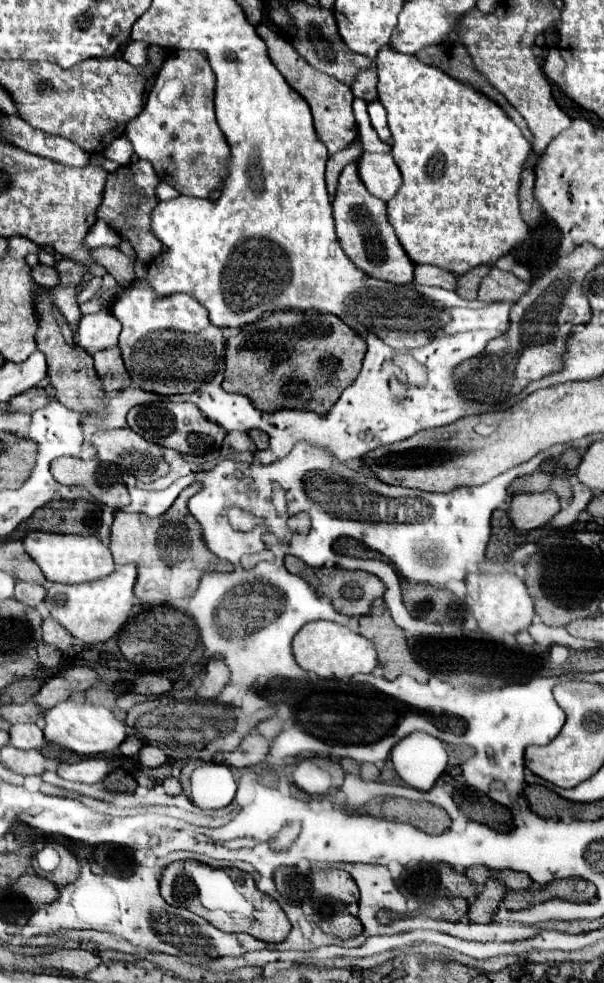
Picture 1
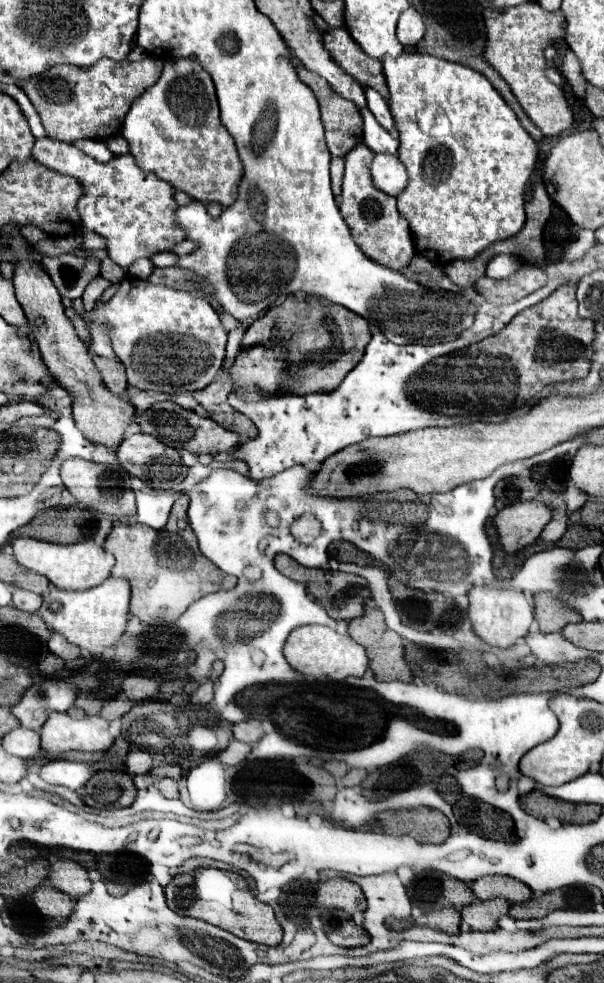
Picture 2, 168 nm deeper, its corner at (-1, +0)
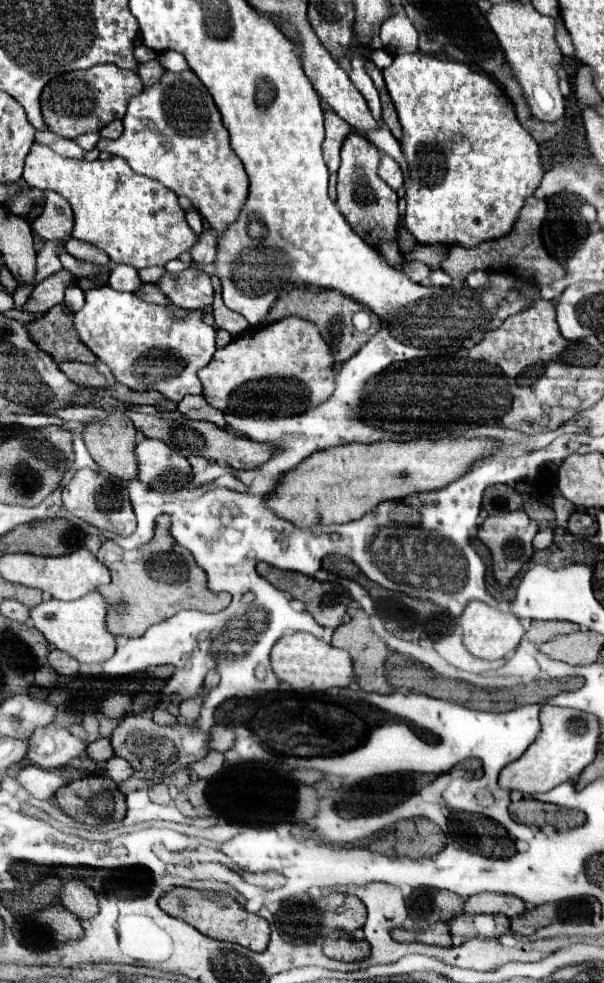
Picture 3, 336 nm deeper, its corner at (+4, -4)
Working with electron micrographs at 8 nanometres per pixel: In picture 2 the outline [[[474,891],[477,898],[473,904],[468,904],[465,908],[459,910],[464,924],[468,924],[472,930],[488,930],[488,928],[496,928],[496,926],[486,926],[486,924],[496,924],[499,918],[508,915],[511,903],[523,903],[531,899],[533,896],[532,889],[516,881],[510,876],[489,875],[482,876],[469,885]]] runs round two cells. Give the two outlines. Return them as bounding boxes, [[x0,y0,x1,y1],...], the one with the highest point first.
[[469,876,533,903],[459,899,511,930]]

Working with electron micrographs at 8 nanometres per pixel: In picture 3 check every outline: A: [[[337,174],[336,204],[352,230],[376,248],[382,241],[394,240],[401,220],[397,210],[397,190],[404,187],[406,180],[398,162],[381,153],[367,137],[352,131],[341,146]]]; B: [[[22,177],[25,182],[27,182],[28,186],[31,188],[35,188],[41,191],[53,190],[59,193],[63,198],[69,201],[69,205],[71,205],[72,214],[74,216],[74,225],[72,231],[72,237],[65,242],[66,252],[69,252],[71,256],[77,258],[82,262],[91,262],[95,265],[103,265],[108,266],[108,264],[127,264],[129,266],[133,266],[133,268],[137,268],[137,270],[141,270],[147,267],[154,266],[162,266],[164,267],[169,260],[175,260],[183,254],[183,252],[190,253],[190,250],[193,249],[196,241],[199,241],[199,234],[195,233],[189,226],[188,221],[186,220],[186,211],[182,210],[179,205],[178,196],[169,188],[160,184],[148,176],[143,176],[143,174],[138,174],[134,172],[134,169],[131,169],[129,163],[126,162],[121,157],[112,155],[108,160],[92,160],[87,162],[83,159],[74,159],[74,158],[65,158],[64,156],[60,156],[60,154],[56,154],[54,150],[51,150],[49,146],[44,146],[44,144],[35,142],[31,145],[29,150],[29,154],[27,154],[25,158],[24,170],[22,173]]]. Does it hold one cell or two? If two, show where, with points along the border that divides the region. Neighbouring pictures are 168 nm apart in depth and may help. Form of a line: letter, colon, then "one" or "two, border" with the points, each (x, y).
A: two, border (381, 153), (377, 168), (378, 175), (396, 191)
B: two, border (71, 237), (76, 237), (95, 245), (104, 251), (113, 263)

